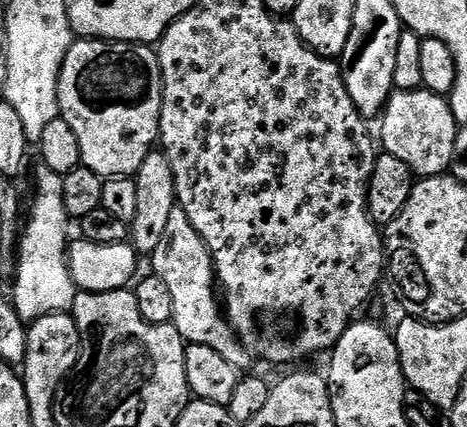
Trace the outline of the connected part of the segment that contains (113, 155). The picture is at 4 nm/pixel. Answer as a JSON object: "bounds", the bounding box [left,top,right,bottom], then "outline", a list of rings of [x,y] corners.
{"bounds":[59,38,163,177],"outline":[[[79,38],[72,43],[71,48],[65,54],[65,62],[61,66],[59,85],[59,115],[69,126],[73,126],[73,134],[77,134],[77,146],[81,146],[82,167],[93,170],[101,177],[130,176],[134,177],[138,172],[141,162],[156,147],[159,138],[159,119],[161,118],[161,102],[163,101],[163,75],[159,65],[158,51],[150,44],[136,44],[130,40],[96,40],[94,38]]]}

